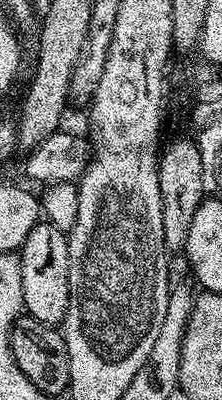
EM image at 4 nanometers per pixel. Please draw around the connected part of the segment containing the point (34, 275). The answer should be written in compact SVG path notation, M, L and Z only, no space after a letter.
M39 223L28 231L28 239L24 239L18 253L20 259L20 279L22 280L22 303L25 312L35 317L40 323L61 326L68 307L68 243L67 234L49 223Z

